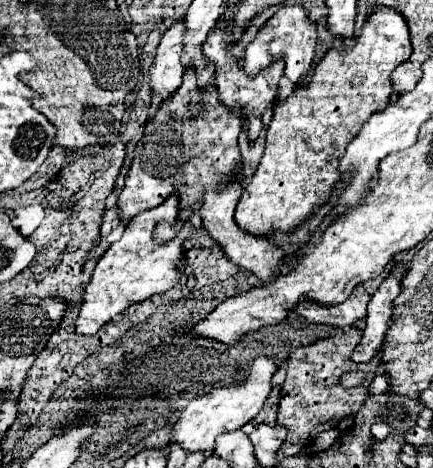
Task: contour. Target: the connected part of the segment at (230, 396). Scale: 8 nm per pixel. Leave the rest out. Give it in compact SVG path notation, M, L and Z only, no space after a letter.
M258 358L246 366L248 378L238 386L226 386L226 388L214 388L210 394L205 394L194 400L184 408L182 416L170 430L170 442L180 444L188 452L214 452L216 448L216 436L224 432L234 432L248 424L264 406L270 390L272 390L272 376L276 372L276 366L270 358Z

